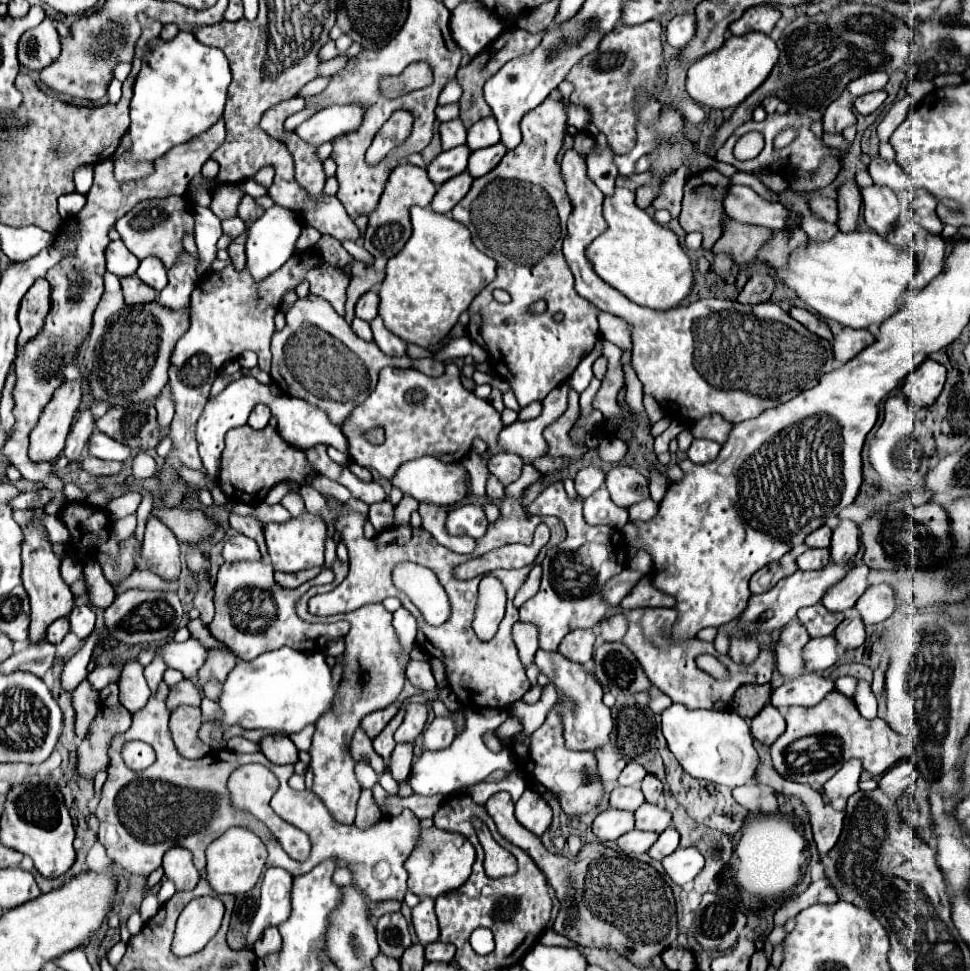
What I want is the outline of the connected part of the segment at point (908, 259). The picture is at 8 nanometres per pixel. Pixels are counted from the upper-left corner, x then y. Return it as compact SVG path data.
M839 231L839 235L835 235L835 239L829 239L827 243L807 243L799 247L799 251L795 251L795 255L791 255L791 259L787 261L787 267L775 269L775 279L783 281L789 289L793 289L797 297L821 317L833 319L845 327L865 329L871 323L883 323L899 309L899 301L909 289L909 283L913 281L915 273L915 259L909 253L895 249L875 231Z

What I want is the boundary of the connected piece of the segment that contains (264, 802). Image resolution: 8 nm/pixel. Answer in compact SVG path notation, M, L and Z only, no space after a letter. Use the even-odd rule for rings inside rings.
M259 763L253 765L243 765L233 771L229 777L229 791L231 791L231 801L237 809L253 813L259 821L263 821L271 833L277 837L281 847L287 853L293 853L295 845L291 847L291 837L287 837L287 823L275 815L275 811L269 807L271 799L271 775L267 775L261 785L259 785Z

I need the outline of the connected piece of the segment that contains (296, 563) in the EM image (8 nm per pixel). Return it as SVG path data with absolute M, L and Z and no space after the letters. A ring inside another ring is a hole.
M305 513L303 517L291 519L287 523L265 523L265 539L269 557L275 571L283 573L297 573L311 567L323 565L323 551L325 551L325 533L327 527L321 517Z

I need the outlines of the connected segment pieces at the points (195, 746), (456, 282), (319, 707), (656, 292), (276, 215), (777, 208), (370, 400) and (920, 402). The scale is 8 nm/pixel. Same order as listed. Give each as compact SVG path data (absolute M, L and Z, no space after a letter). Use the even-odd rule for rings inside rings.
M181 705L170 715L169 729L173 743L179 751L179 755L183 755L185 759L201 759L203 755L207 755L211 751L207 745L203 745L197 739L197 731L199 731L201 723L202 712L199 707Z
M415 205L411 207L411 223L411 239L405 243L399 255L393 255L387 261L379 297L375 291L361 295L355 305L355 317L371 321L377 317L379 307L379 317L391 333L407 343L431 347L455 327L459 315L467 311L475 295L495 279L497 263L481 253L473 245L467 227L449 215Z
M281 647L277 651L271 653L263 653L253 661L239 661L235 665L235 669L227 675L227 679L223 681L223 689L221 695L217 699L217 705L221 709L221 717L215 719L215 727L213 727L213 749L223 749L225 747L225 739L223 733L227 727L231 725L241 725L243 729L273 729L277 733L299 733L305 725L317 723L317 719L333 705L337 689L333 687L333 677L331 677L331 669L325 663L325 657L319 653L301 653L289 647Z
M615 187L615 193L605 197L603 217L607 231L595 237L587 247L587 259L593 271L637 305L657 311L679 305L679 301L691 293L693 265L679 245L677 235L639 209L635 205L635 192L623 187Z
M273 205L265 211L261 219L257 219L249 231L245 241L245 255L247 255L247 269L255 281L261 281L263 277L275 273L295 251L295 241L299 239L301 227L295 219L295 213L289 209L283 209L279 205Z
M733 185L729 189L729 195L725 197L725 211L731 219L747 225L767 229L791 227L787 209L783 209L781 203L771 203L745 185Z
M447 363L441 377L429 377L417 369L385 367L375 391L349 415L343 433L349 439L349 455L357 465L377 469L385 479L391 479L403 463L423 455L463 461L471 451L473 439L483 439L487 449L495 455L501 451L499 433L503 427L499 411L489 401L467 391L461 385L459 367ZM373 427L385 429L383 445L371 445L365 441L365 431Z
M933 359L923 361L911 375L905 379L903 391L907 399L917 407L929 407L937 401L945 385L945 367Z

